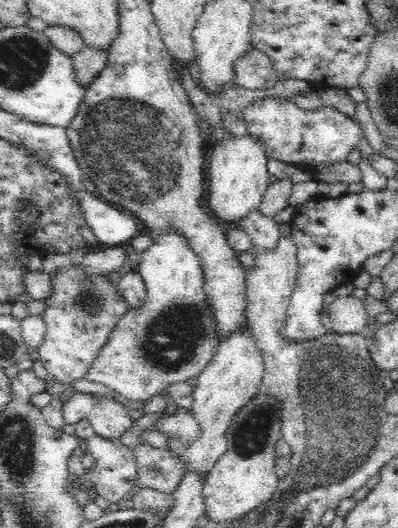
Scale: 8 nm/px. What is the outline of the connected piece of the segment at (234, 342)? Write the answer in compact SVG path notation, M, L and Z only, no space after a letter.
M246 324L244 328L238 329L219 341L214 356L197 374L197 383L193 386L193 403L188 411L198 421L200 434L192 442L181 440L181 438L167 440L168 451L184 464L186 472L192 471L206 478L220 456L224 456L227 447L225 434L230 421L240 408L262 389L264 365L261 354L262 351L256 345L255 336Z

